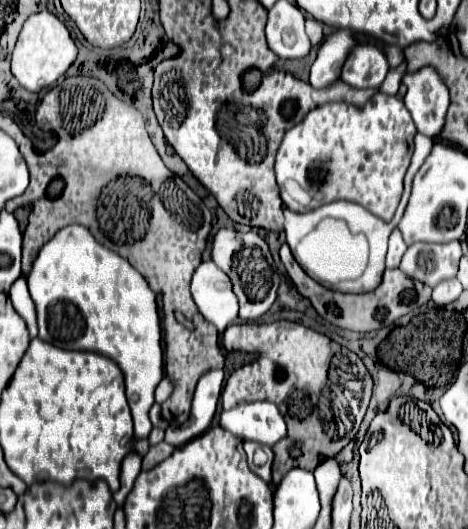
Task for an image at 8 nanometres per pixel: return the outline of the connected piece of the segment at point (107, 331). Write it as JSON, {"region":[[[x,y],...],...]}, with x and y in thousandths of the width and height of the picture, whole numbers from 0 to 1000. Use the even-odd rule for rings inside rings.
{"region":[[[152,423],[88,469],[58,533],[79,586],[83,639],[122,658],[194,662],[250,684],[267,711],[286,824],[314,828],[325,813],[316,781],[327,741],[348,715],[348,662],[335,571],[310,526],[267,488],[216,465],[186,431]]]}

